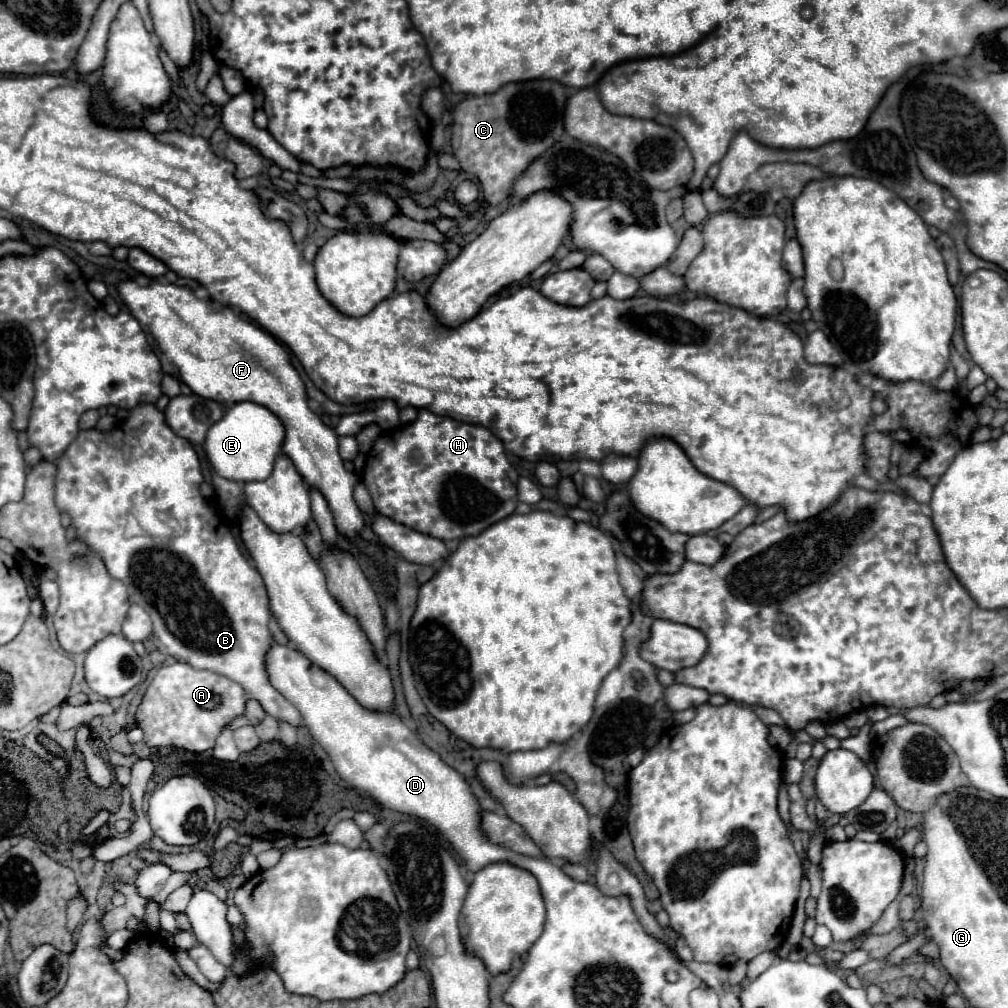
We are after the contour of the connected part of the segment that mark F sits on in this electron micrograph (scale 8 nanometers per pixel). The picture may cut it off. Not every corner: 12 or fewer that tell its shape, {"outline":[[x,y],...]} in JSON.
{"outline":[[121,281],[167,375],[251,401],[281,451],[357,539],[357,475],[305,405],[287,351],[189,287]]}

